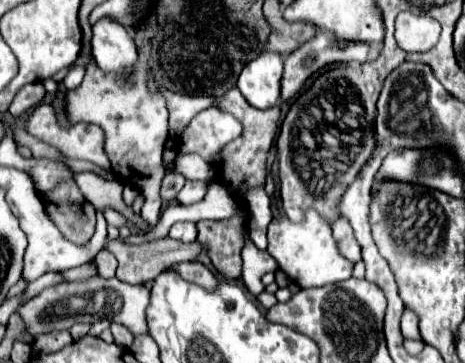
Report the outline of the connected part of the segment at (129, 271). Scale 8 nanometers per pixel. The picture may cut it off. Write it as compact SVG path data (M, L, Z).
M164 237L164 239L148 241L148 243L142 243L142 245L126 245L122 241L110 241L108 251L118 259L116 275L118 275L120 281L126 281L126 283L132 283L132 285L144 285L148 281L154 281L164 267L170 267L174 263L182 263L182 261L194 261L198 257L198 253L202 251L202 247L196 241L188 245L188 243Z

